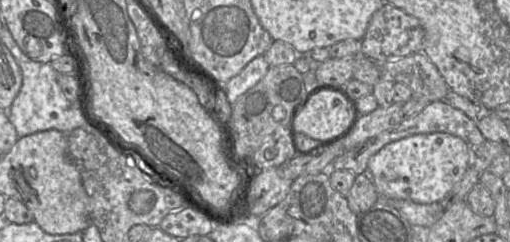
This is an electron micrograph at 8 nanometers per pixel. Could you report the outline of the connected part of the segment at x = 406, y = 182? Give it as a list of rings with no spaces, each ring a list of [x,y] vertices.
[[[444,132],[416,134],[391,142],[371,156],[367,173],[382,199],[439,203],[462,180],[468,159],[467,145],[460,137]]]

